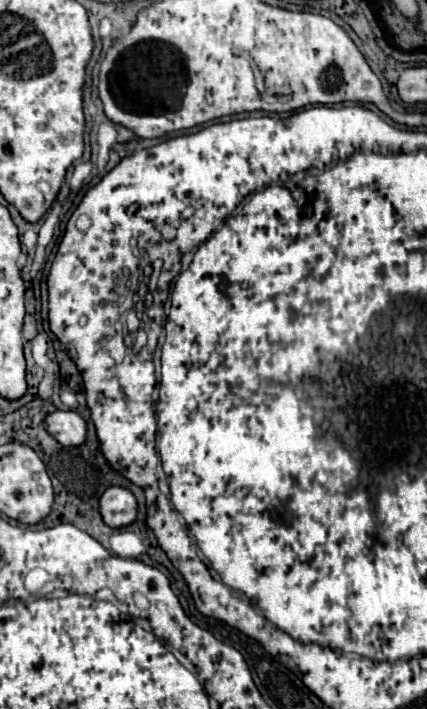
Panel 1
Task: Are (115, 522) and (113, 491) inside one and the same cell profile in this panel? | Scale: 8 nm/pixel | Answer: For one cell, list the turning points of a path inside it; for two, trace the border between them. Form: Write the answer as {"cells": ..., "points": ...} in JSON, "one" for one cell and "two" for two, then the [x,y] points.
{"cells":"one","points":[[109,520],[105,500]]}

